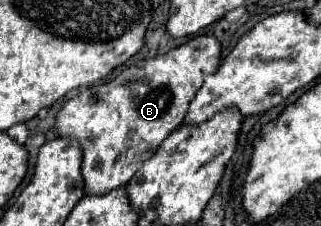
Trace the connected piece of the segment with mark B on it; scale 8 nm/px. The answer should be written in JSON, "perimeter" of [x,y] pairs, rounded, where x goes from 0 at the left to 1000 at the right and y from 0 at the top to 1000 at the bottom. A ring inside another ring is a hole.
{"perimeter":[[[617,150],[517,239],[424,274],[417,292],[386,301],[355,354],[268,389],[237,434],[206,442],[174,522],[174,584],[181,602],[237,611],[262,673],[255,779],[268,814],[268,858],[336,858],[343,841],[393,814],[424,770],[430,735],[492,664],[505,619],[567,549],[592,442],[636,372],[636,345],[685,301],[685,274],[692,204],[679,168],[667,168],[660,150]]]}

